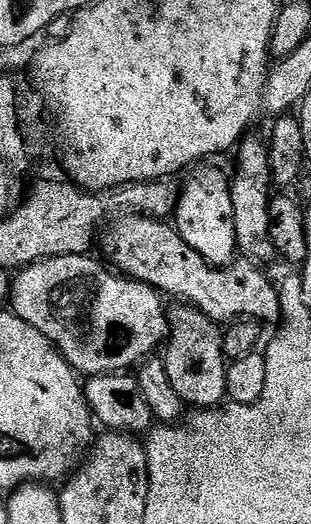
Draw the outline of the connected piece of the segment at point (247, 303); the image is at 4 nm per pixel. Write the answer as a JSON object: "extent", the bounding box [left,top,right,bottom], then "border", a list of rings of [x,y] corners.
{"extent":[103,215,280,323],"border":[[[124,215],[113,220],[106,232],[108,246],[103,256],[115,272],[149,285],[169,298],[177,297],[180,300],[177,302],[197,309],[212,321],[235,323],[241,319],[255,319],[267,323],[280,317],[279,288],[274,281],[272,285],[255,261],[236,259],[229,265],[210,265],[167,220],[155,217]]]}

